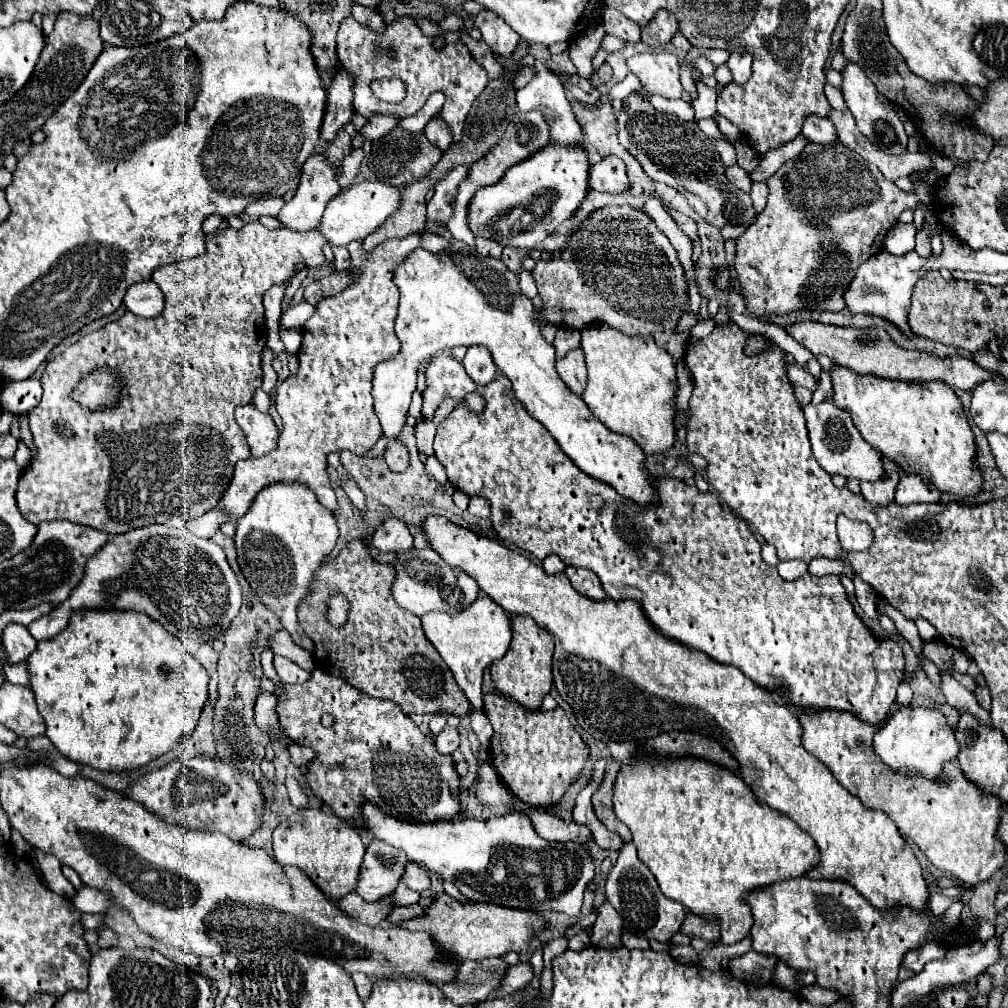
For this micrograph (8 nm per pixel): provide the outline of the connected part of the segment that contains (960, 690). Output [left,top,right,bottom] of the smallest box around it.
[940,673,990,725]

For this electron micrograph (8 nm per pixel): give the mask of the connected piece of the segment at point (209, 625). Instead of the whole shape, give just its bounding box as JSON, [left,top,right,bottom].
[28,525,242,651]

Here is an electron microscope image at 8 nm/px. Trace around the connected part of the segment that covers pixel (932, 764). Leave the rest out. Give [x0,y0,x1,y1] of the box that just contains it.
[874,707,958,779]

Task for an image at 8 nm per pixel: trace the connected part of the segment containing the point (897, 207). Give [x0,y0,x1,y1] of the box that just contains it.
[734,141,934,319]

